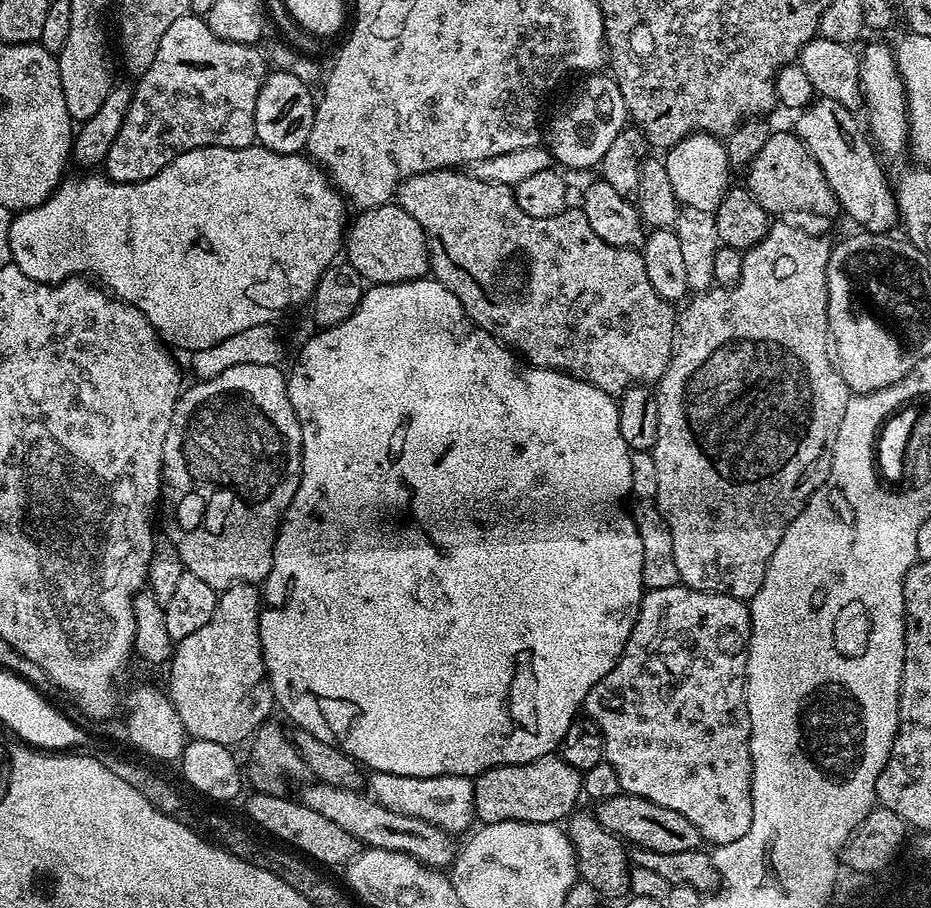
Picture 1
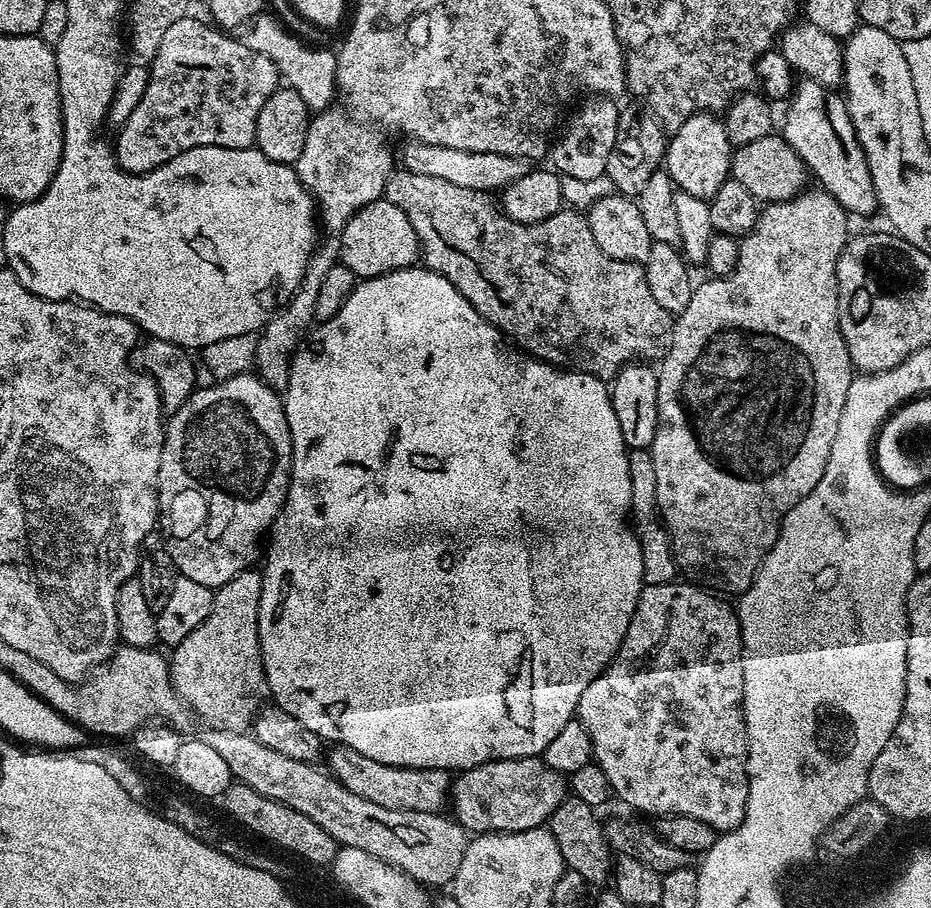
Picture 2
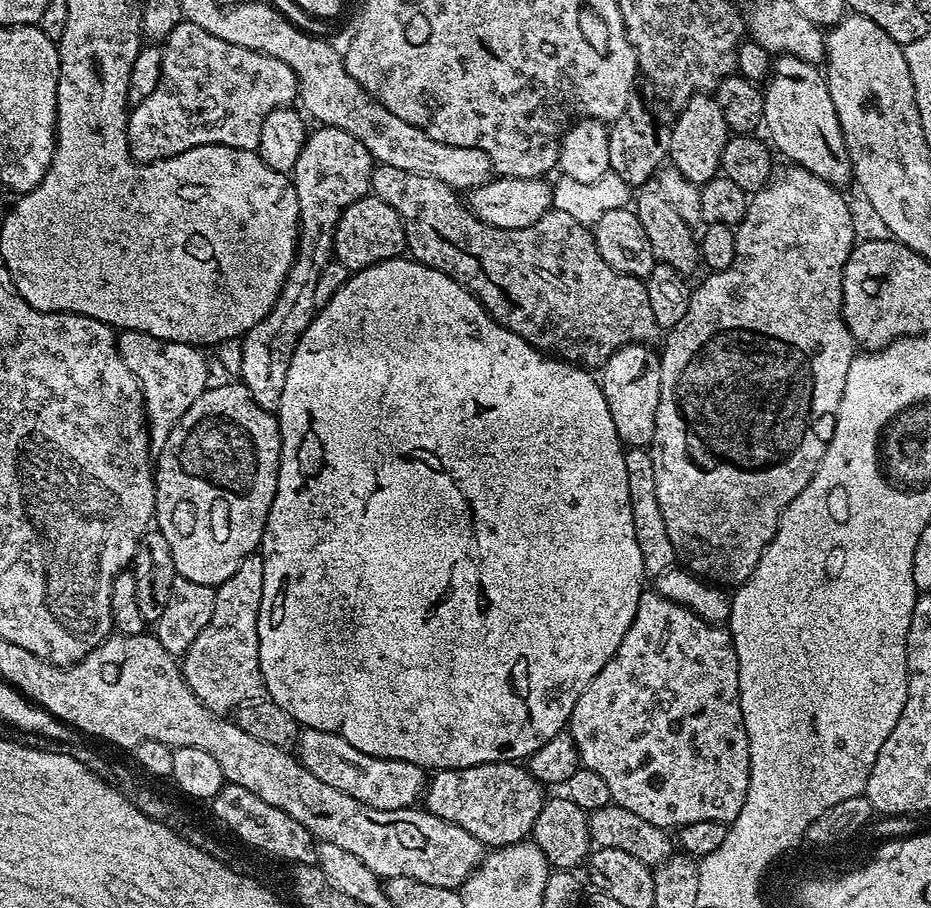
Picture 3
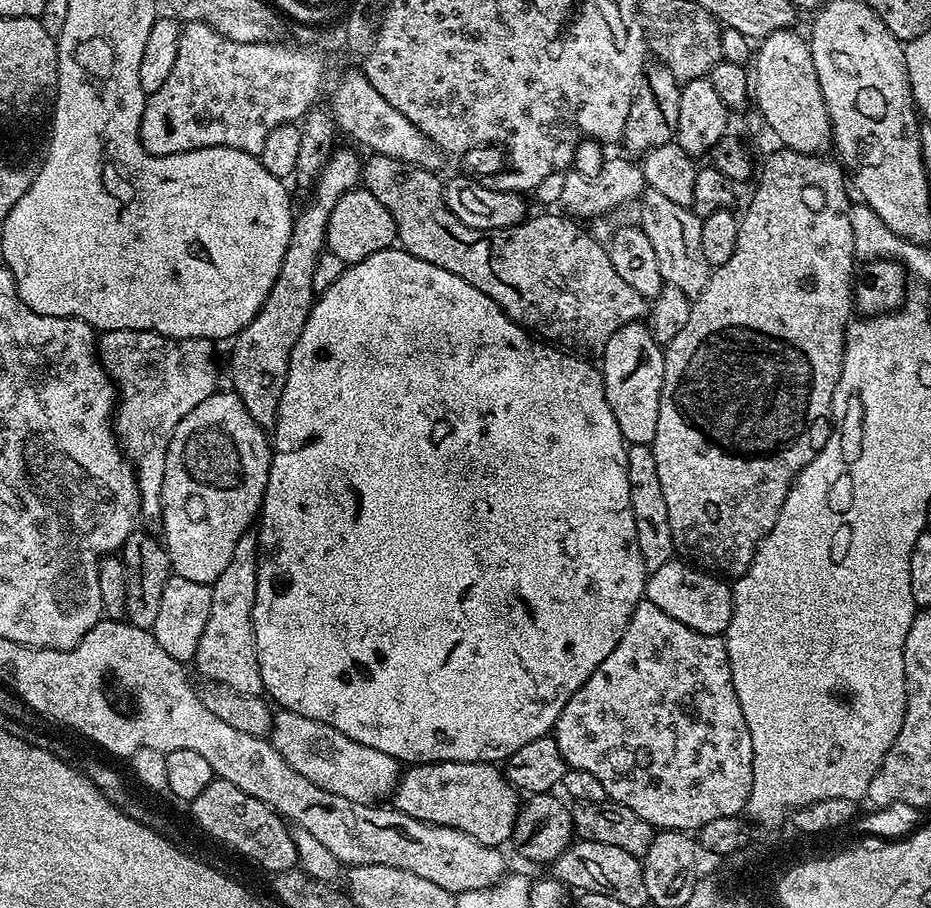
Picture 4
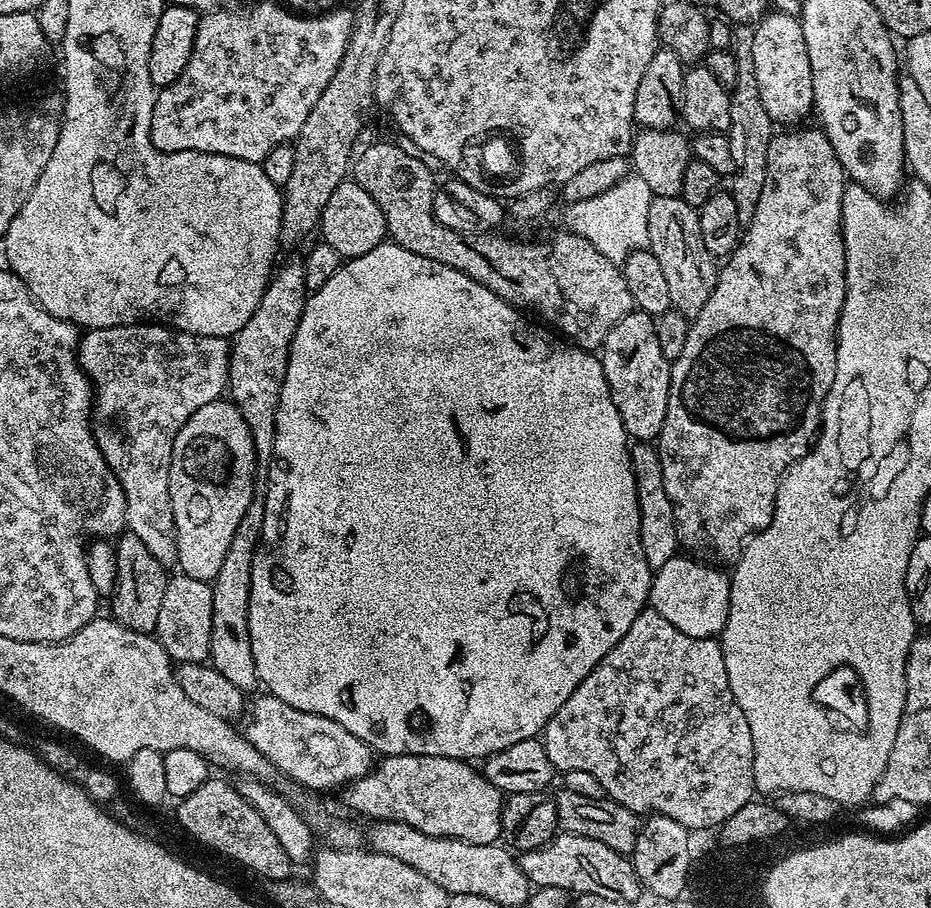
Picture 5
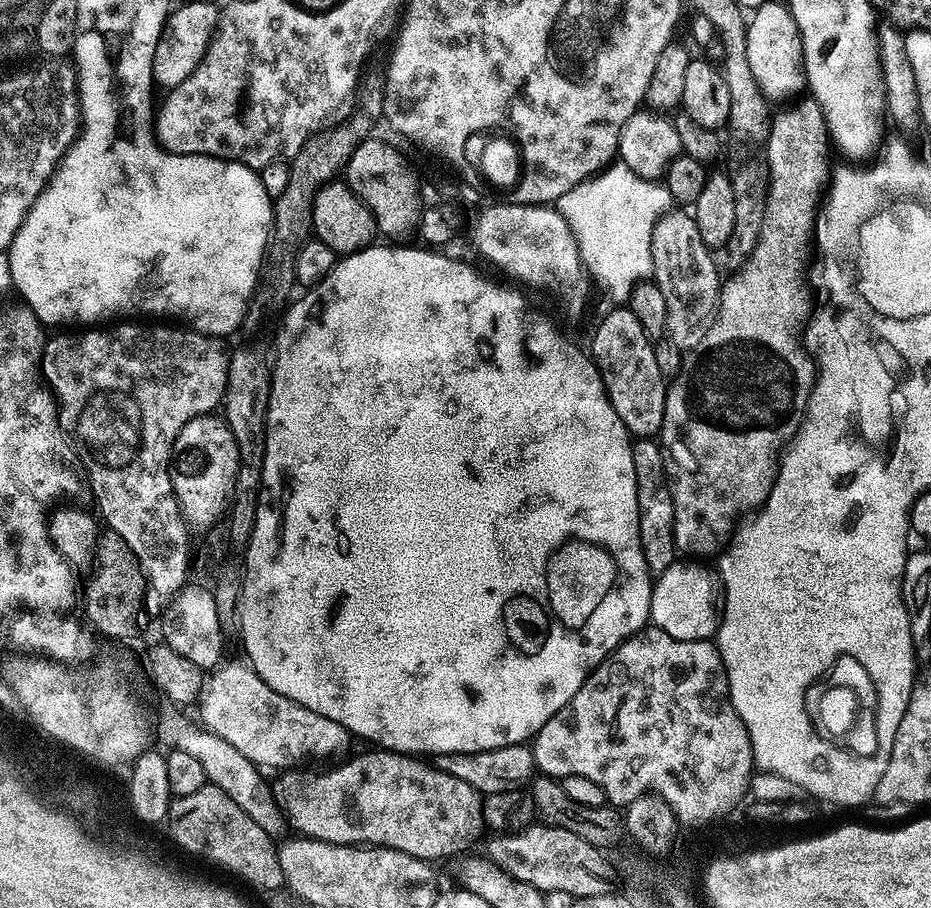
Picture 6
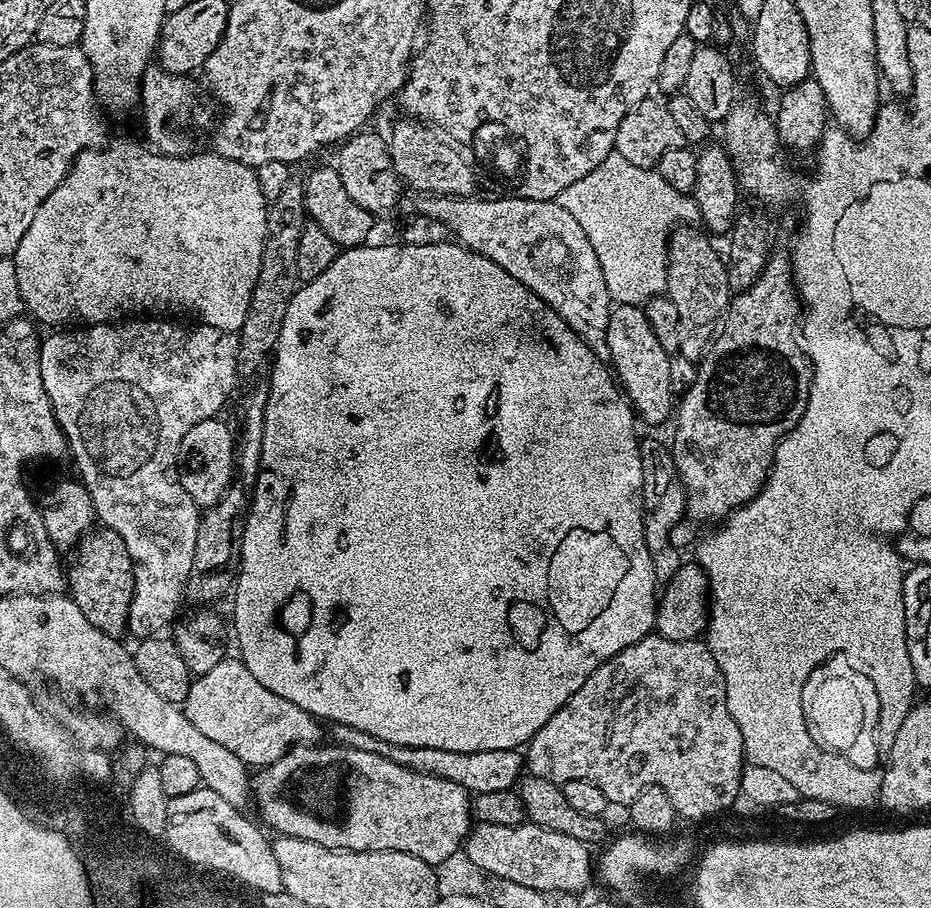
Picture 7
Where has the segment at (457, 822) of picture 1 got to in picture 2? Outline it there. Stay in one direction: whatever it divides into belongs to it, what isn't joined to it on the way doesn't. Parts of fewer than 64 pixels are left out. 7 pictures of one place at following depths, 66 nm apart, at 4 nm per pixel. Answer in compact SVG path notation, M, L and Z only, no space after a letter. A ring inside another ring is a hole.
M336 744L329 747L326 752L326 760L328 756L327 771L331 772L334 779L342 786L346 786L346 790L350 790L350 794L358 794L358 798L366 798L366 802L375 802L378 806L386 806L386 810L414 810L415 812L439 812L445 811L446 805L450 800L450 776L449 773L442 771L440 768L399 768L398 766L386 766L386 762L374 762L374 758L366 758L366 754L358 754L358 750L348 748L345 744Z

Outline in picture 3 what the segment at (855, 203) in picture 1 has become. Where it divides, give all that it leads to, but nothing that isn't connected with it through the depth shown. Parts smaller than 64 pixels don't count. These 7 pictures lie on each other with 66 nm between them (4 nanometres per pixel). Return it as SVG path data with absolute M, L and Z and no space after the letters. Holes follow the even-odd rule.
M780 54L771 61L770 75L762 91L762 124L765 129L768 127L767 139L771 147L777 153L780 151L785 161L810 170L810 174L818 174L818 178L826 182L851 185L854 180L852 156L846 148L846 138L838 122L838 110L834 110L834 98L830 98L825 73L815 64L802 62L802 58Z

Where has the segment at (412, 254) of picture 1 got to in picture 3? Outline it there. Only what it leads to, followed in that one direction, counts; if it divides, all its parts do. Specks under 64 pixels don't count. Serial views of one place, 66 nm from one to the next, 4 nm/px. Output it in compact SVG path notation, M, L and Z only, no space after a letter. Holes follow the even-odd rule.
M375 194L358 198L358 202L350 202L342 218L338 218L332 251L335 263L346 266L349 273L361 272L378 262L397 259L405 248L402 218L398 218L394 206L382 202L382 198Z

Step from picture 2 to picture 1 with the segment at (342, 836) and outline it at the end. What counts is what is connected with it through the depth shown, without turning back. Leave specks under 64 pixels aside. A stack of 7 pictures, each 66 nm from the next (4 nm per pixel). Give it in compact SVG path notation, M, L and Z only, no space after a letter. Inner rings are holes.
M311 782L298 793L299 799L310 810L318 810L322 818L330 818L334 826L342 826L348 834L361 845L382 850L394 850L410 854L415 860L428 864L431 868L447 869L456 859L457 845L452 845L453 837L430 822L422 822L422 818L410 818L406 814L394 814L394 810L386 810L371 795L363 791L355 792L338 786Z

